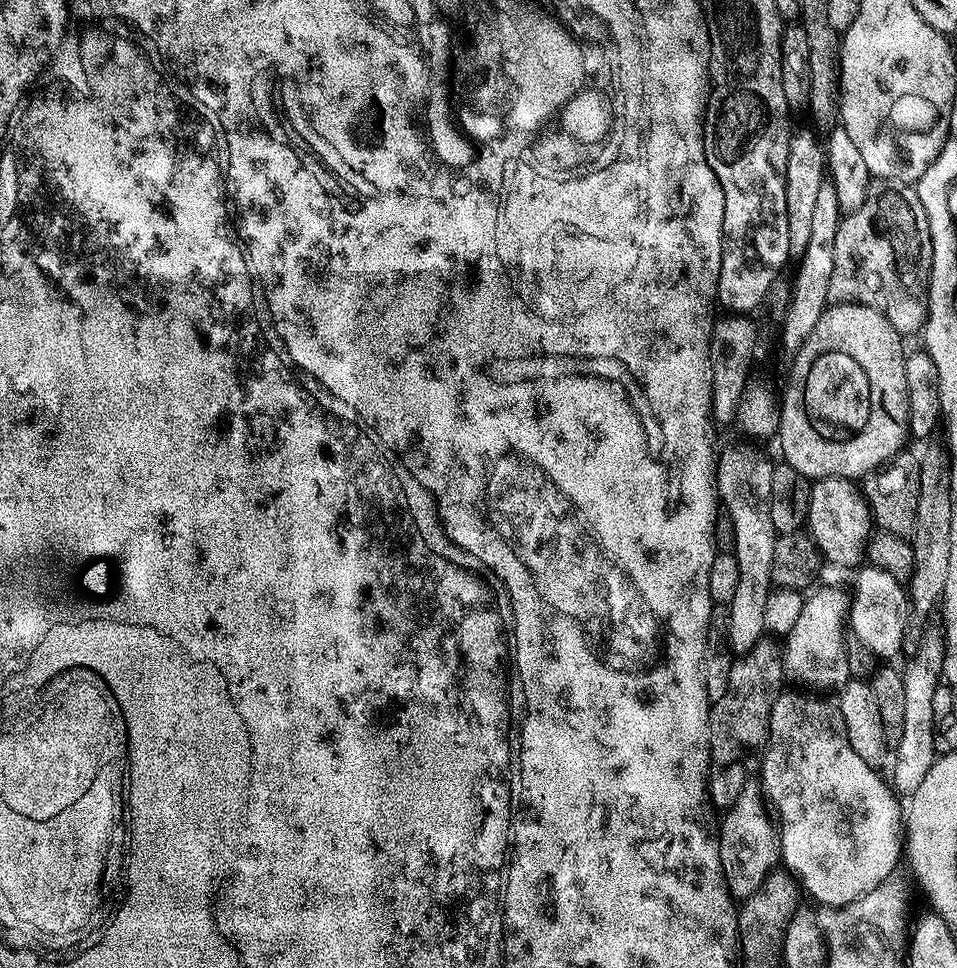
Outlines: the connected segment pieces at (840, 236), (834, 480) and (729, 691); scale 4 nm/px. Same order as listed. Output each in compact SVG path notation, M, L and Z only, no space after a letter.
M873 179L868 185L866 202L858 210L847 213L840 220L838 234L834 234L834 274L830 274L829 301L870 306L881 312L901 337L908 338L911 332L919 333L929 323L933 263L930 222L915 187L894 180Z
M825 476L817 479L812 484L806 528L827 563L829 560L840 568L853 567L852 569L863 565L868 542L874 535L874 521L861 485L847 476Z
M772 638L759 640L750 651L737 655L731 661L729 682L722 698L711 701L708 710L708 741L710 742L711 764L708 765L708 796L711 803L717 804L720 810L728 809L742 794L748 780L753 779L752 772L761 767L764 752L768 748L770 734L770 714L774 710L774 702L785 691L784 653L779 643L775 644Z

